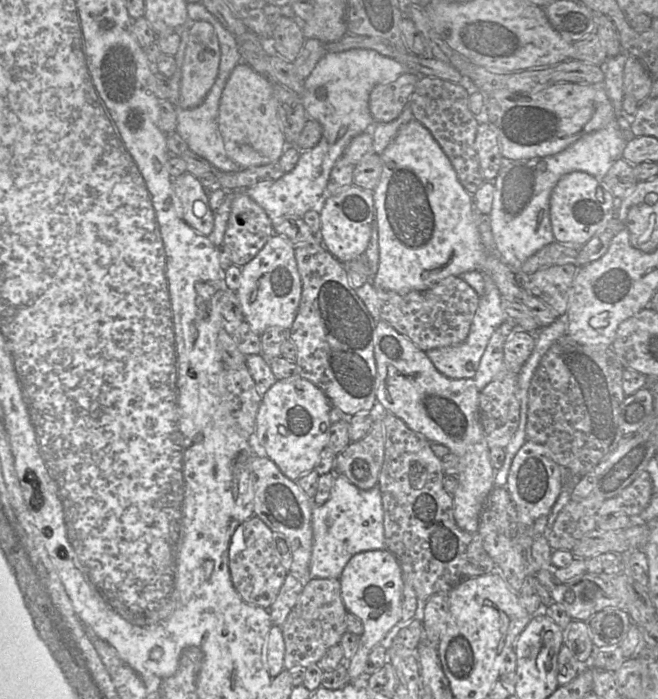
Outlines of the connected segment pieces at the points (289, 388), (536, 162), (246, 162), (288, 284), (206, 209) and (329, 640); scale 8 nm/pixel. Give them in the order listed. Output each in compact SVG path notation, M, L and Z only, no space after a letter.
M301 376L277 380L261 396L258 408L255 434L256 439L281 472L291 480L297 479L316 467L320 454L327 447L332 405L325 393Z
M616 119L603 129L582 136L566 149L554 155L519 160L510 160L502 156L501 168L493 180L494 192L491 212L489 215L480 215L482 219L488 217L494 239L494 252L513 271L518 273L530 256L555 241L550 221L549 203L551 192L561 177L574 171L583 171L601 180L612 164L618 159L622 159L622 153L628 140L619 128Z
M244 62L236 65L225 84L218 124L228 157L241 168L277 162L289 145L278 116L273 84Z
M274 234L258 254L242 269L240 286L236 291L241 303L245 321L252 331L261 335L269 327L281 327L289 330L296 318L302 295L302 281L295 258L295 245L288 239Z
M184 173L173 178L173 187L180 200L184 221L201 235L209 236L214 227L214 211L199 179Z
M313 578L305 582L303 590L282 625L285 644L284 668L308 668L320 661L326 651L340 644L346 629L347 610L341 597L340 579Z

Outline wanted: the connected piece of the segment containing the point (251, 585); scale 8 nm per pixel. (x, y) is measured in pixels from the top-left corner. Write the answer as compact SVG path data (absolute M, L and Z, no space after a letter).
M252 516L234 532L229 547L229 568L233 586L248 604L269 609L288 574L280 560L273 531L257 516Z

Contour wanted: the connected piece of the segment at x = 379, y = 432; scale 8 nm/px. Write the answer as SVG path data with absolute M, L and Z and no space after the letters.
M375 411L371 430L362 439L351 442L335 459L335 474L346 476L361 490L378 485L385 455L382 411Z

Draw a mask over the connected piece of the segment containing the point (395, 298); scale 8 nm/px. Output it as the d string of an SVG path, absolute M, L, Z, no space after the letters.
M449 276L423 290L395 292L377 289L377 296L381 319L425 352L463 343L469 334L480 298L460 276Z

